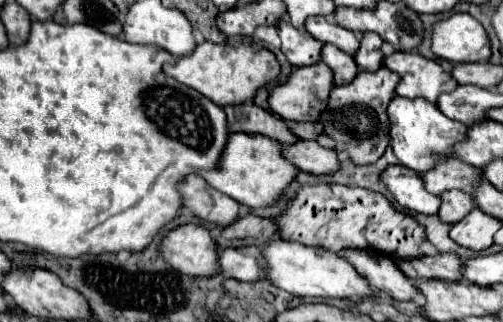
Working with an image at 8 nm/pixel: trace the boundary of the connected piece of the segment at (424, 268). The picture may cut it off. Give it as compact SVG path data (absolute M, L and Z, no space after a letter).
M438 254L438 256L424 256L418 260L398 262L398 268L414 282L418 280L460 282L462 280L462 260L456 254Z

